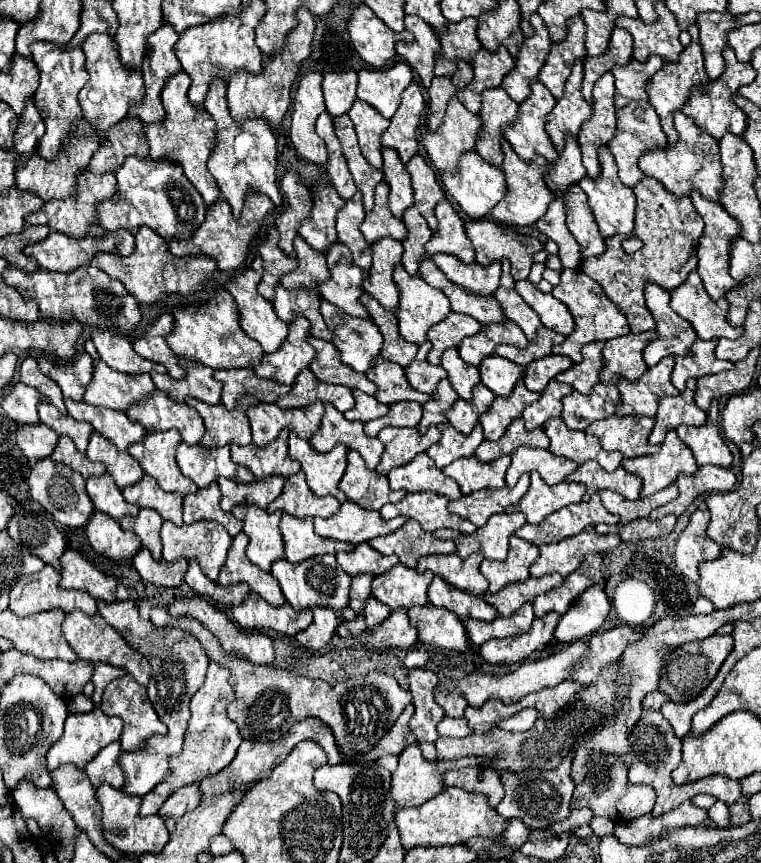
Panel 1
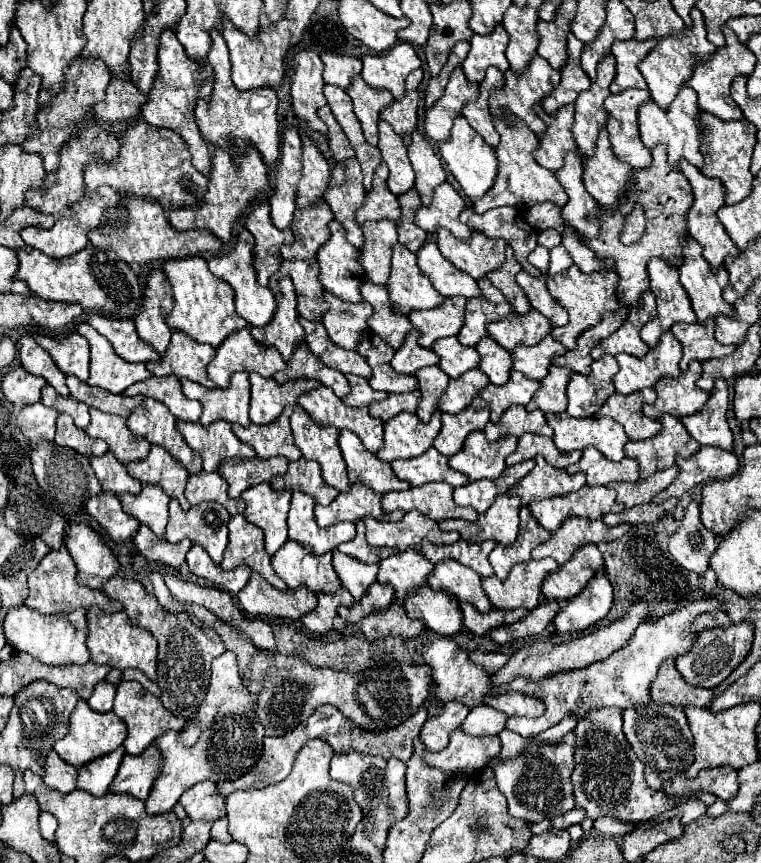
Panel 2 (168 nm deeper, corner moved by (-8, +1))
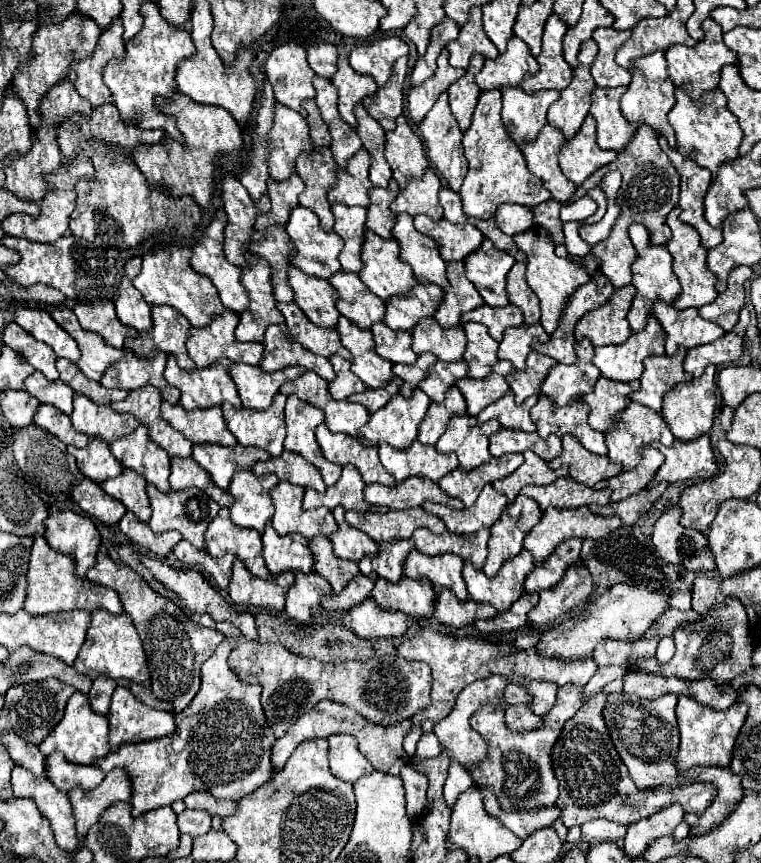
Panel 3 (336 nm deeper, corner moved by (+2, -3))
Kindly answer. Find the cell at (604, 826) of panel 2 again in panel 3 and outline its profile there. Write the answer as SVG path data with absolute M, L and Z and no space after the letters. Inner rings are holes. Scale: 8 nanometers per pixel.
M591 820L581 826L583 838L585 840L595 840L595 842L619 842L625 838L627 826L609 822L609 820Z

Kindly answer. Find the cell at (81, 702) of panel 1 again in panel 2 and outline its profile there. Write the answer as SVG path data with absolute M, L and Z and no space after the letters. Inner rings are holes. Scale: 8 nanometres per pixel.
M101 680L93 692L93 696L87 700L89 706L97 712L111 712L113 708L113 698L115 698L115 692L117 692L117 686L107 682L107 680Z

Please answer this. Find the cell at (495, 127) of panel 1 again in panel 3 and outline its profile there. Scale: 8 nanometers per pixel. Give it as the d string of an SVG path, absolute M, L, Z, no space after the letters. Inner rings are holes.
M473 56L465 76L461 80L457 80L455 84L451 84L451 88L449 88L449 106L463 132L469 130L469 126L471 126L473 110L475 110L475 104L481 94L475 84L475 74L483 68L483 64L485 64L483 56Z

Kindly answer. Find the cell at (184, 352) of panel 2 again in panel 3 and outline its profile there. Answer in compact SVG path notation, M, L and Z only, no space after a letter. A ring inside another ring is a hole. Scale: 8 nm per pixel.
M153 308L153 330L139 334L137 338L127 338L125 348L139 358L153 358L155 354L173 354L179 368L193 372L195 364L187 356L185 342L191 332L191 324L185 316L179 316L175 308Z

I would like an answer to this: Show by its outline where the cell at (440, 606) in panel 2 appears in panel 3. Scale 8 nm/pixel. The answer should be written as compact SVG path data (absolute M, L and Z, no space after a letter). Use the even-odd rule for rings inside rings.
M387 580L375 582L375 592L371 594L379 608L389 612L403 612L413 618L429 618L435 610L435 590L427 580L407 580L399 584L387 584Z

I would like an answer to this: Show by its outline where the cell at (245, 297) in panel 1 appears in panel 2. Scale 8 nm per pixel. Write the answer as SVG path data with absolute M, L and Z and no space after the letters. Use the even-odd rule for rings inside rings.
M239 226L235 232L235 242L229 246L229 250L225 254L209 258L209 270L217 278L223 278L225 282L231 284L231 288L235 290L235 308L241 318L245 318L251 326L265 326L271 322L271 318L275 314L275 298L273 298L271 288L263 288L257 282L255 268L253 268L253 236L251 236L251 232L247 232L243 226Z

